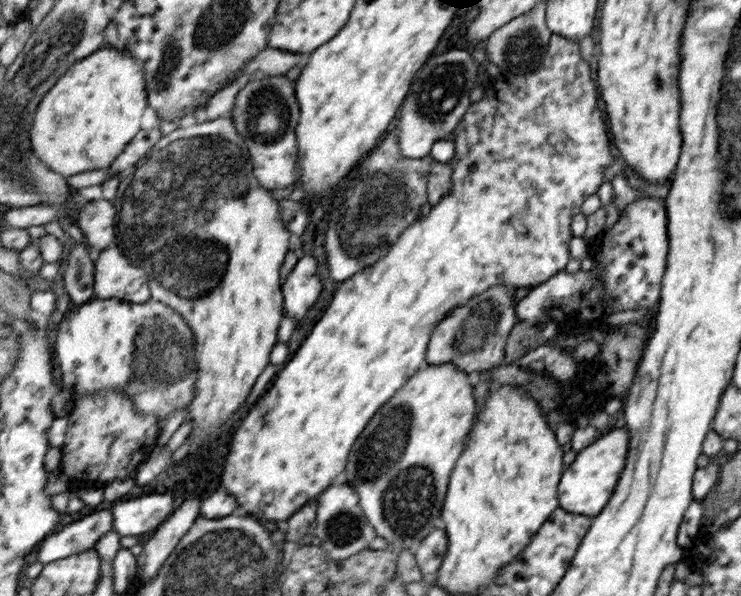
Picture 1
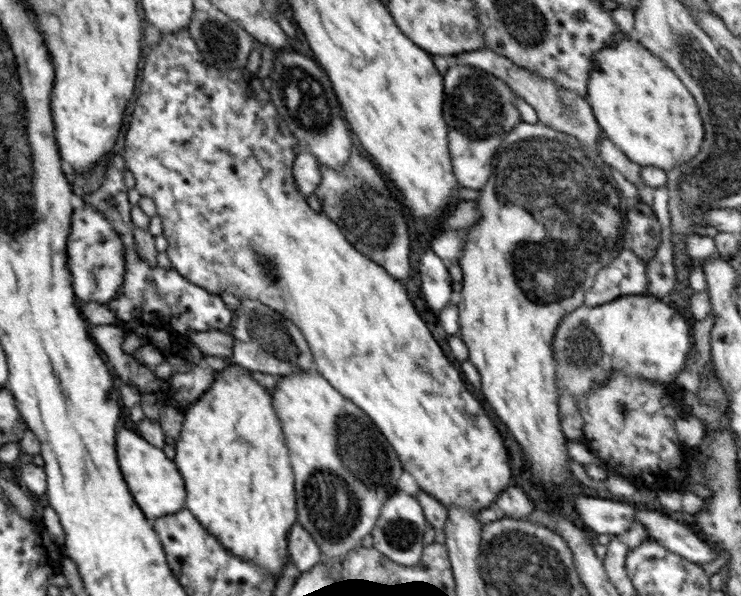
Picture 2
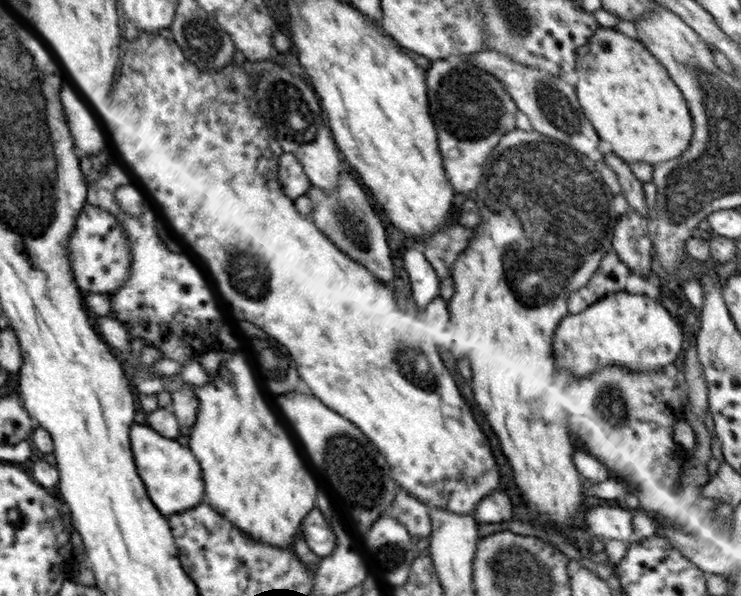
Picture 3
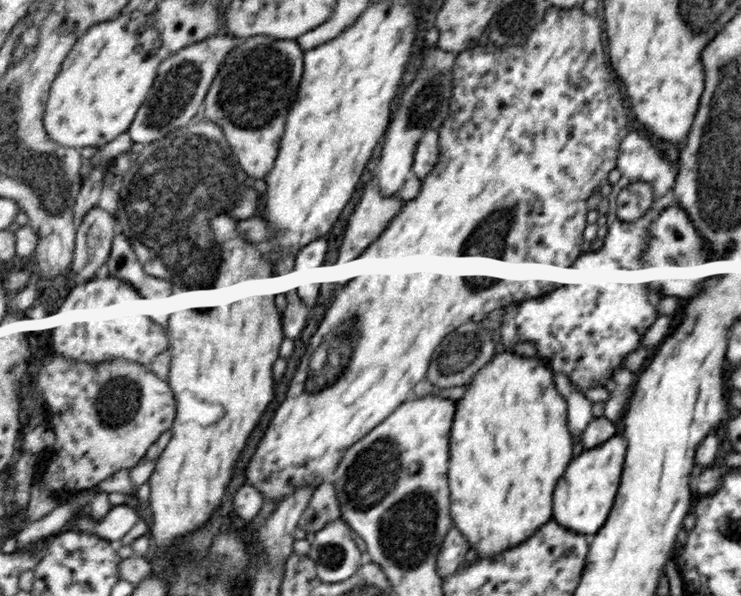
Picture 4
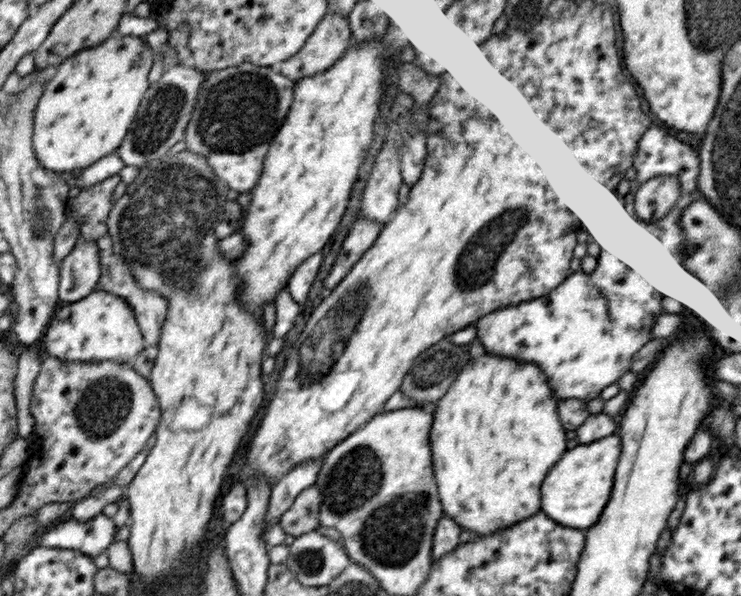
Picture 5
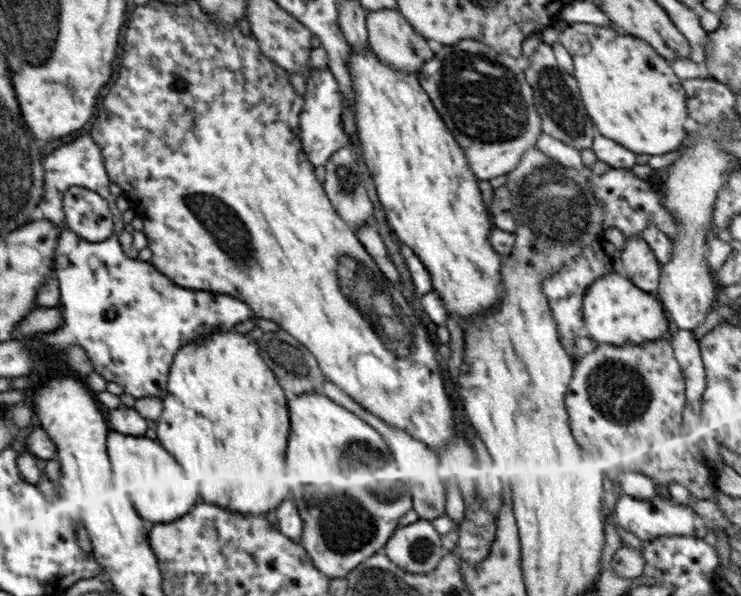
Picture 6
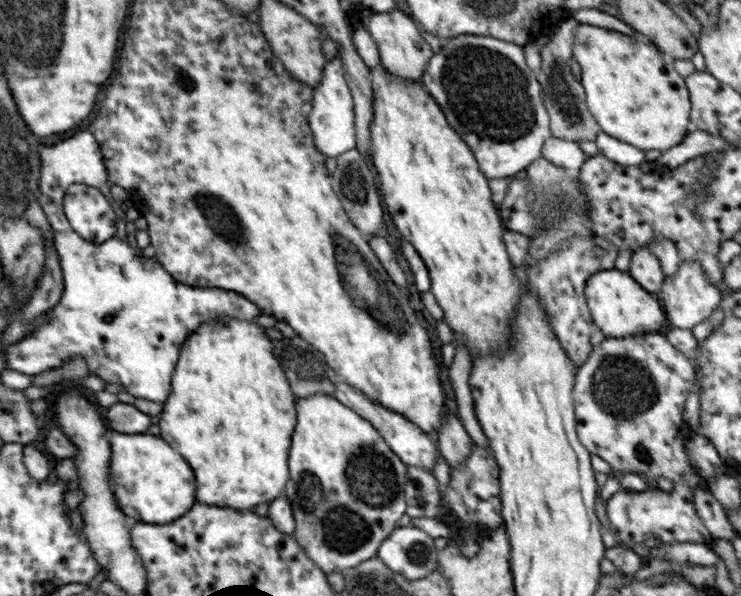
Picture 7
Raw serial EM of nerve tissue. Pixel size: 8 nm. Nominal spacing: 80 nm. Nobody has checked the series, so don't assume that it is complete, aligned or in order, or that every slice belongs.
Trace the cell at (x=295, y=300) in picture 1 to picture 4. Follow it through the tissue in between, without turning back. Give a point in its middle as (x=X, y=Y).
(x=307, y=261)

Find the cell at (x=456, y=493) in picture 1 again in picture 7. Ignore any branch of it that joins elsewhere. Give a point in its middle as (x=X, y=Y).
(x=231, y=414)

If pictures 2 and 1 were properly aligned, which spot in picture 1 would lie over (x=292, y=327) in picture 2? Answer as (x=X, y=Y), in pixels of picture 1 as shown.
(x=448, y=327)

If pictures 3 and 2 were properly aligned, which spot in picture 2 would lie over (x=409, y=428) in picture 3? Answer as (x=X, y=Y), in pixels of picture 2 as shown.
(x=415, y=418)

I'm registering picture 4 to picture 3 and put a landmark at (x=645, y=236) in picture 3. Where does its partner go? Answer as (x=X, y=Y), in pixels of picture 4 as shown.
(x=85, y=224)

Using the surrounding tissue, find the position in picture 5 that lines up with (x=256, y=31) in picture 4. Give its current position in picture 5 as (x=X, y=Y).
(x=240, y=63)

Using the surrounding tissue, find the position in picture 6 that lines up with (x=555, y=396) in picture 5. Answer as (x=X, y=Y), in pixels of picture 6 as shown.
(x=168, y=387)

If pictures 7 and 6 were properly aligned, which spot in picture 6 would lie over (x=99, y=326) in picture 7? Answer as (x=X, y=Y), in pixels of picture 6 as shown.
(x=93, y=327)

